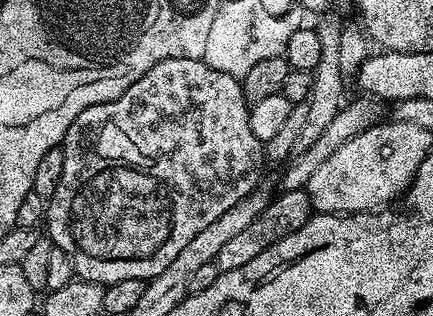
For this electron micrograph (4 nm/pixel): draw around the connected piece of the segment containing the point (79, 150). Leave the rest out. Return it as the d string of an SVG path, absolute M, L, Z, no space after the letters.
M166 58L150 66L150 70L146 70L146 74L142 74L142 78L138 78L138 82L131 84L118 98L82 110L82 114L74 118L70 130L64 135L62 147L62 178L58 182L58 190L54 190L51 200L46 204L46 232L48 228L47 235L56 246L68 244L73 240L77 244L74 256L100 260L100 264L106 262L106 266L94 266L96 272L92 274L92 279L100 278L100 284L105 286L116 284L116 278L134 278L147 282L162 274L162 270L166 270L166 266L170 266L170 262L174 262L179 252L198 234L202 234L206 226L218 222L218 218L222 218L222 214L226 214L230 206L242 202L242 198L257 191L259 184L256 183L260 180L260 171L263 170L264 164L266 165L265 145L250 126L250 106L244 97L243 83L235 76L224 74L222 70L214 70L214 66L210 66L203 58Z

